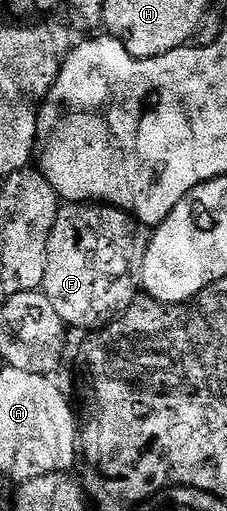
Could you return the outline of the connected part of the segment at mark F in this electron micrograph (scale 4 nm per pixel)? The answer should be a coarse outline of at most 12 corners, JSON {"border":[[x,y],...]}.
{"border":[[58,207],[43,291],[66,326],[133,303],[150,225]]}

